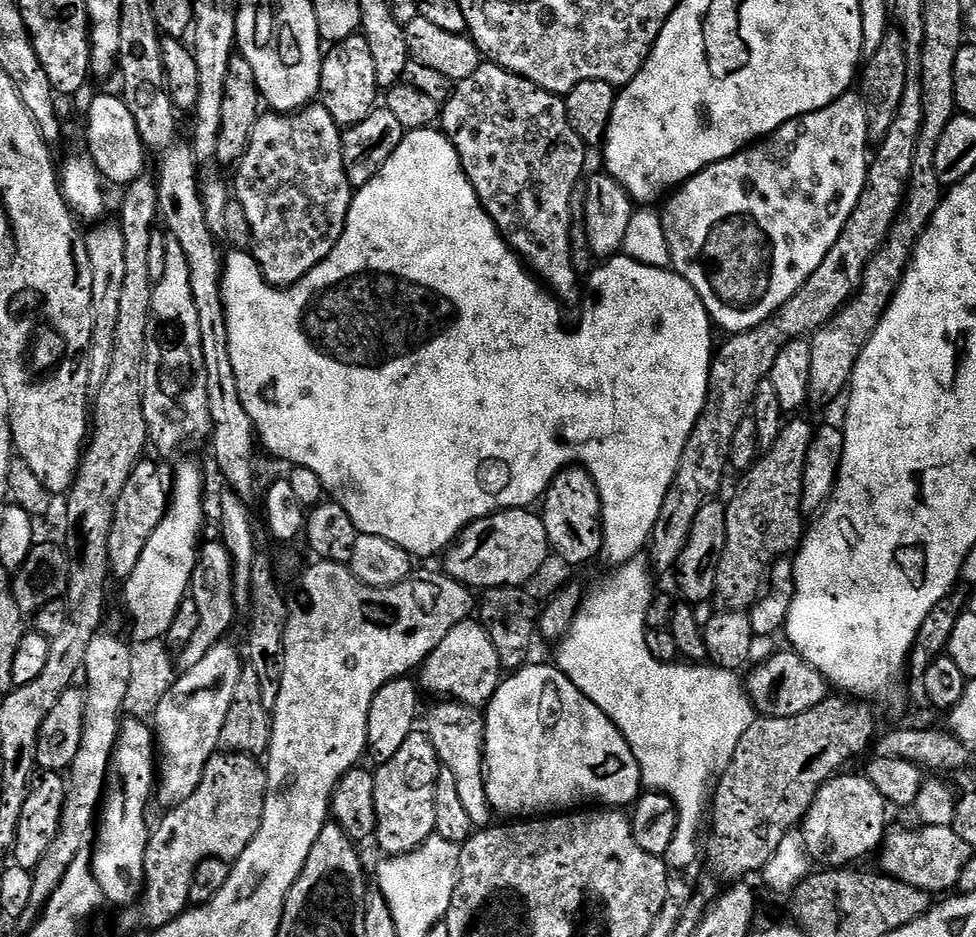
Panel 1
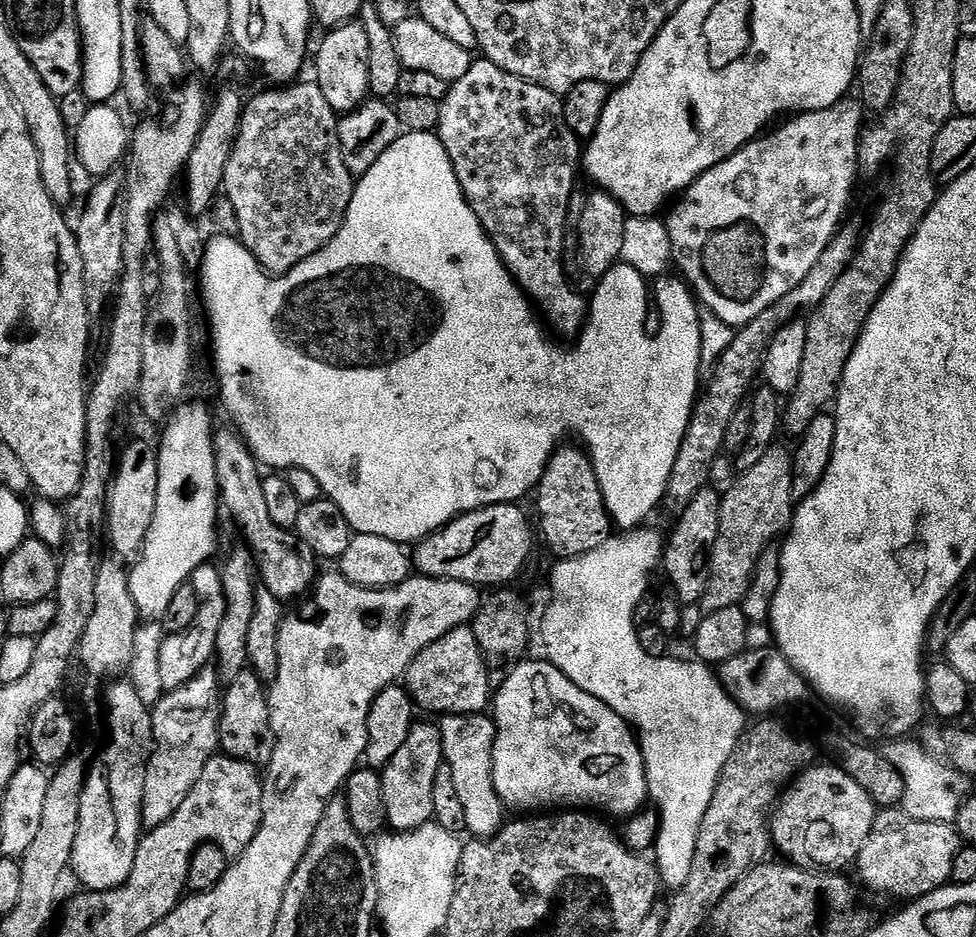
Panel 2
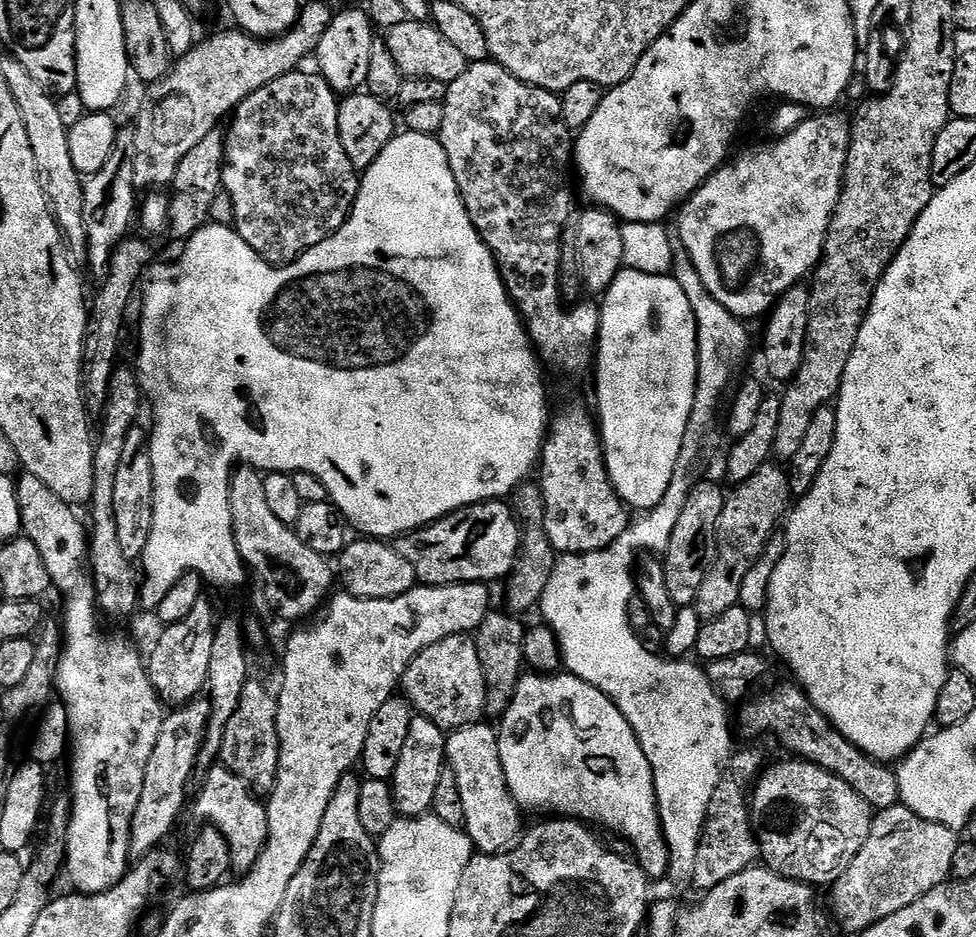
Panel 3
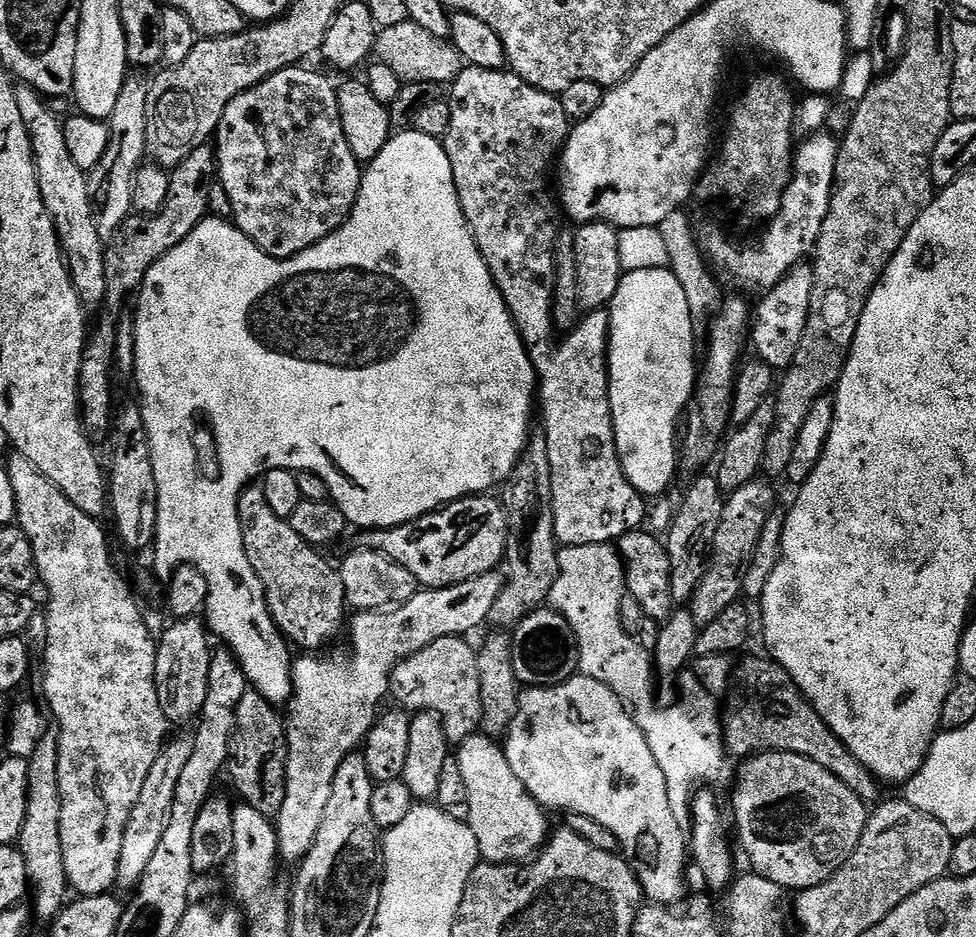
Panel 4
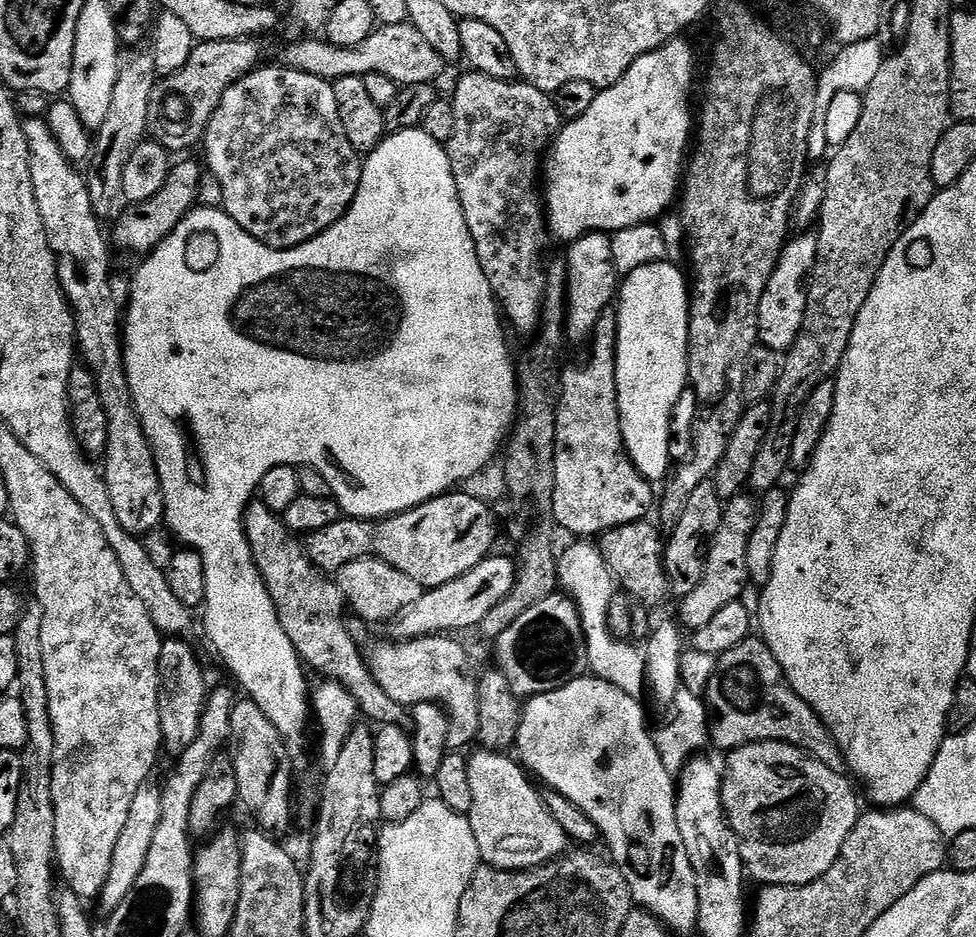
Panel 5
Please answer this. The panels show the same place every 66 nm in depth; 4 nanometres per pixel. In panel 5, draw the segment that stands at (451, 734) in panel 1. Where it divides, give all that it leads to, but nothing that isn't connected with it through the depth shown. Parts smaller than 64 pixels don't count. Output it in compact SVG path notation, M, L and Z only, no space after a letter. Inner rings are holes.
M476 750L468 756L474 806L466 815L474 830L474 842L478 842L480 859L487 867L526 872L560 859L569 851L570 841L544 805L543 795L532 789L529 773L509 756L496 750Z

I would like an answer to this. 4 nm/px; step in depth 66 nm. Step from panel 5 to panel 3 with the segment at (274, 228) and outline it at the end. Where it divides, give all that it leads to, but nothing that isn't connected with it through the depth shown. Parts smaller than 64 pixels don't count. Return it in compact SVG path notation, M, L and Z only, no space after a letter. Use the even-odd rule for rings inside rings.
M297 70L286 74L282 78L274 78L262 90L254 90L250 98L246 98L236 107L236 111L230 117L232 125L226 128L226 141L224 143L224 186L223 191L230 194L230 202L234 202L234 225L236 233L248 243L250 250L254 250L268 264L292 264L306 250L326 242L340 229L348 217L352 214L352 207L356 205L356 195L360 189L361 173L350 162L350 157L346 154L346 149L342 147L342 138L338 134L338 110L340 109L340 100L338 93L324 81L323 76L315 71L304 72Z

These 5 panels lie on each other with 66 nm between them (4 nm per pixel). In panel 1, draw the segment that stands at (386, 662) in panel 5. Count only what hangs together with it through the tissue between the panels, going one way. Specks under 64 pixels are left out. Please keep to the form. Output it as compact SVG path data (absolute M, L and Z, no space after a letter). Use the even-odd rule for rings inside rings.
M476 618L463 620L461 624L454 626L454 630L450 630L450 634L446 634L446 638L442 638L442 642L438 642L438 646L434 646L434 650L418 669L419 687L425 693L428 691L430 695L436 696L432 698L447 698L449 701L469 704L471 708L478 709L483 709L492 701L501 679L500 652L494 650L494 642L490 642L490 634Z

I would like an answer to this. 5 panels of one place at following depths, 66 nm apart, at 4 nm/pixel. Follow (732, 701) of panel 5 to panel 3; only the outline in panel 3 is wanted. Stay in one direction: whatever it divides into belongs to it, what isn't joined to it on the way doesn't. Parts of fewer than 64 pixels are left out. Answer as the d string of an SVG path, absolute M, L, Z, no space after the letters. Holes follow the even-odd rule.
M789 682L781 688L772 688L769 692L764 692L761 696L753 695L740 709L740 730L738 732L744 736L776 736L780 744L785 744L789 748L789 753L795 754L801 760L808 760L812 764L817 764L822 770L842 778L850 790L854 790L870 807L876 812L884 812L888 808L901 803L900 787L896 777L895 767L889 766L883 760L875 760L873 756L868 756L854 742L850 742L839 730L834 727L822 713L816 709L814 702L804 693L804 689L795 683Z

